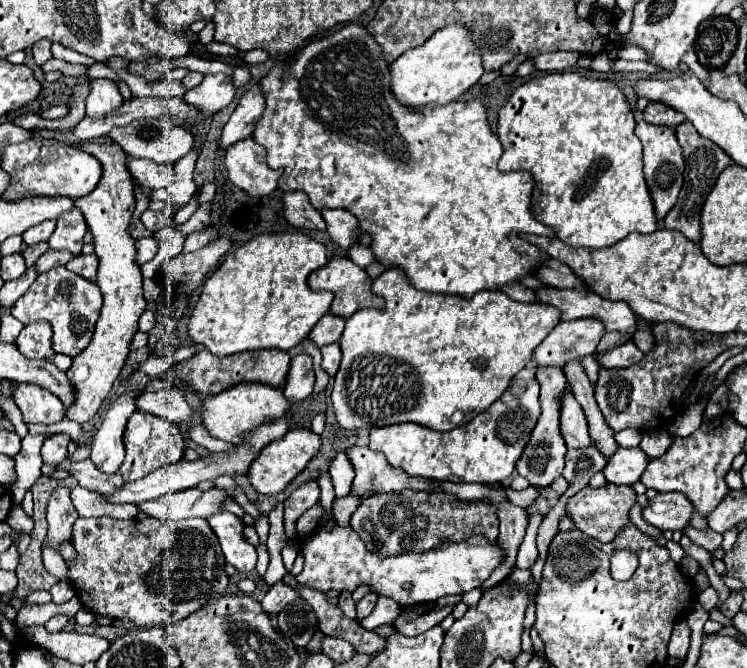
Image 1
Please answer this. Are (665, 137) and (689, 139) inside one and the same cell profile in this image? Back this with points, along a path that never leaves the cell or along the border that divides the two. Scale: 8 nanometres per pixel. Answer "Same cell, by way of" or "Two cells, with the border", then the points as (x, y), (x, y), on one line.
Two cells, with the border (664, 217), (666, 217), (678, 200), (685, 171), (683, 149), (676, 137), (675, 129)

